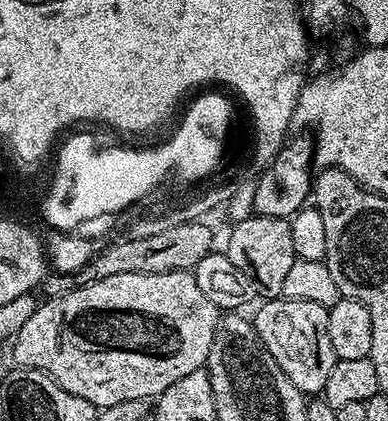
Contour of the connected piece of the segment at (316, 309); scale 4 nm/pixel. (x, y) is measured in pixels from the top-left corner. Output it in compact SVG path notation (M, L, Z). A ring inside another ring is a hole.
M276 297L260 302L259 312L253 315L255 332L259 340L273 353L273 361L281 365L281 369L297 385L304 396L315 397L325 389L325 381L329 381L329 369L333 369L336 357L333 353L333 345L329 342L329 317L328 308L317 305L317 301L297 301L296 299L284 299Z

